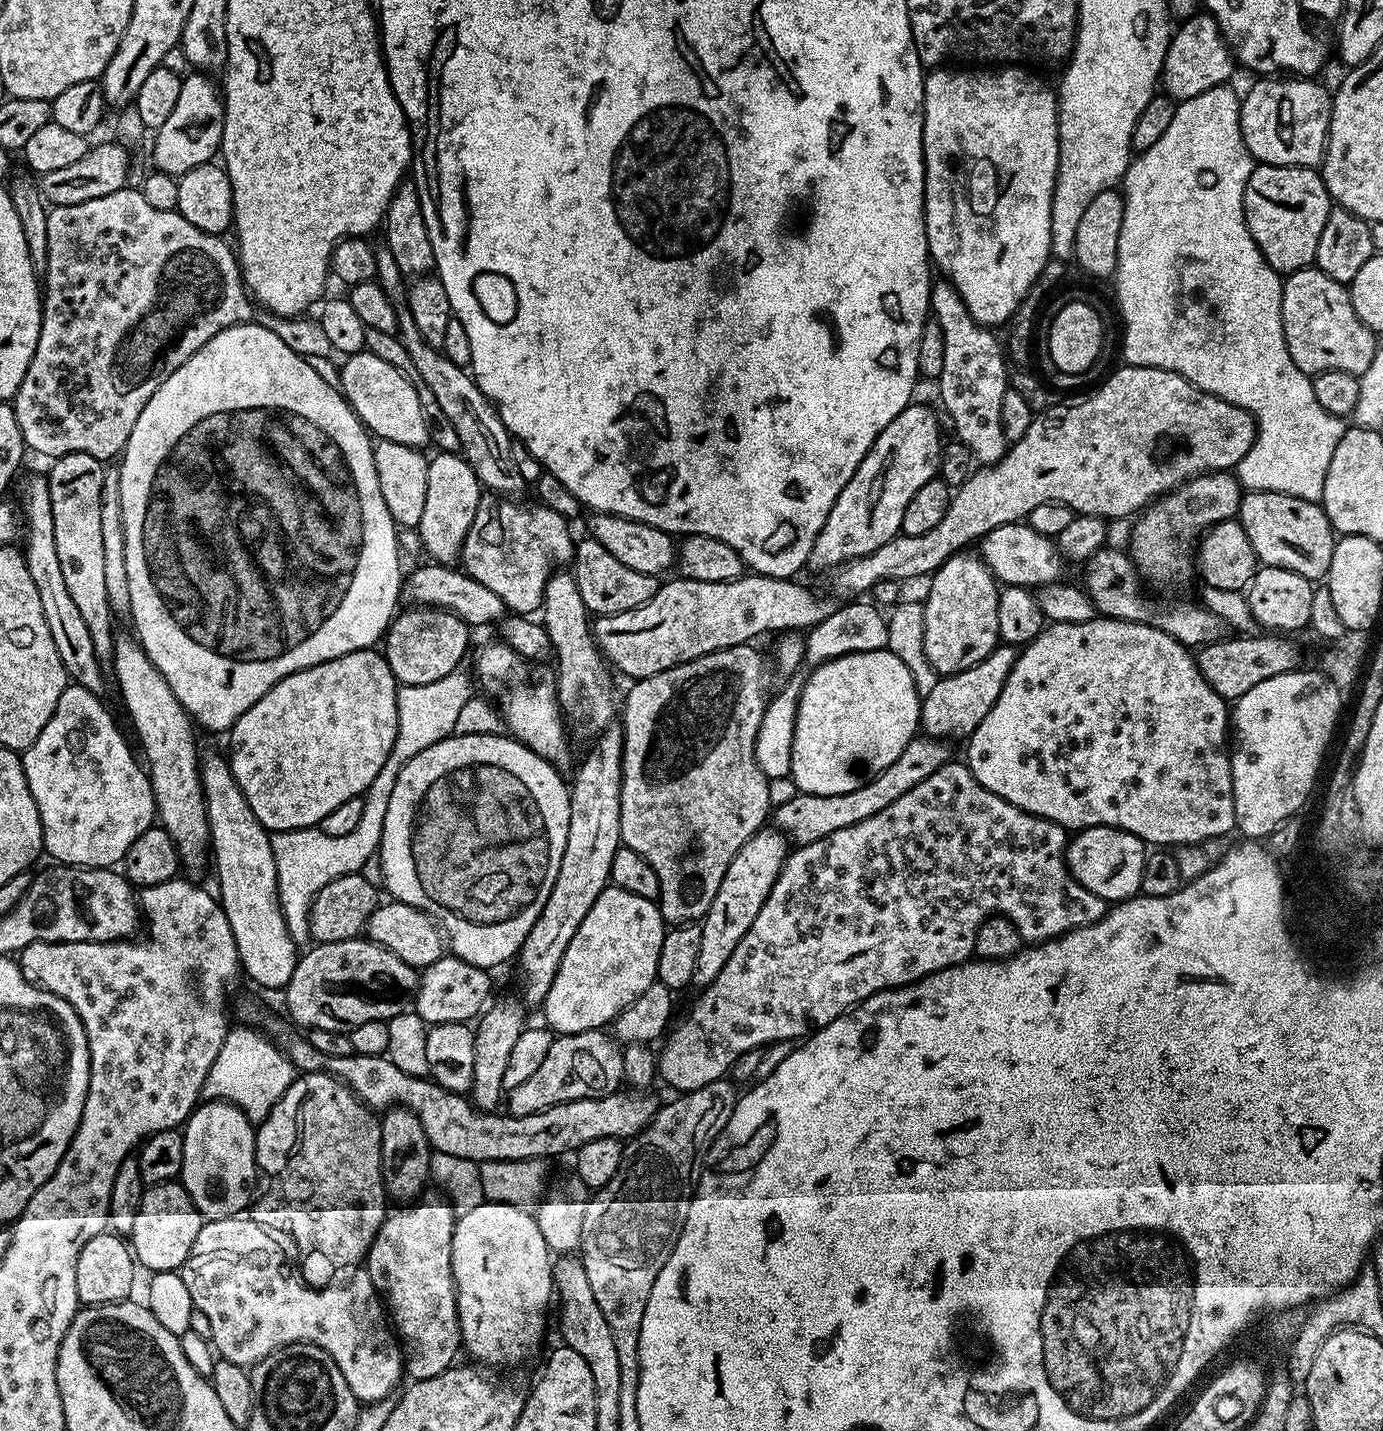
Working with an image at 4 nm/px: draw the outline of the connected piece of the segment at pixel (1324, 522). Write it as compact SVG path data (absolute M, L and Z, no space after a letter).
M1245 491L1240 497L1238 519L1261 565L1294 570L1313 582L1327 577L1338 536L1328 521L1327 511L1317 501L1277 492Z

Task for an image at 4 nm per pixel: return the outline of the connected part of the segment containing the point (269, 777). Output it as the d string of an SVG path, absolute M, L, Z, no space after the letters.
M375 647L363 648L354 650L350 654L342 654L342 658L327 660L282 678L262 699L254 702L254 706L250 706L250 710L246 710L246 714L242 714L242 718L236 720L230 729L232 777L238 782L246 802L250 802L250 810L254 810L258 822L262 822L262 826L267 828L269 833L315 828L320 825L322 818L326 818L326 814L334 814L334 810L338 810L338 806L342 806L342 802L355 796L363 797L371 789L374 778L378 778L378 770L382 770L382 765L386 763L386 758L394 746L394 738L398 734L397 687L398 681L394 678L383 651L377 650Z

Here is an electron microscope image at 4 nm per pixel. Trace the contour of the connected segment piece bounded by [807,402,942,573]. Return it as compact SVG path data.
M919 402L903 408L898 418L878 434L866 458L862 458L858 470L854 470L854 478L842 486L842 494L838 494L826 518L826 526L822 526L818 538L814 538L814 550L810 550L807 567L827 573L878 550L878 546L886 546L886 542L901 535L902 514L906 514L910 498L914 498L926 482L937 479L941 447L940 420L935 410Z

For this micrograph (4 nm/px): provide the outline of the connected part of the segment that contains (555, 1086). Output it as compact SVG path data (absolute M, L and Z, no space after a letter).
M607 1031L579 1032L573 1036L557 1035L552 1041L550 1051L542 1066L522 1086L511 1089L506 1096L507 1111L513 1116L525 1116L546 1110L555 1104L564 1104L568 1100L596 1100L600 1096L610 1096L621 1087L624 1080L623 1054L619 1043Z

